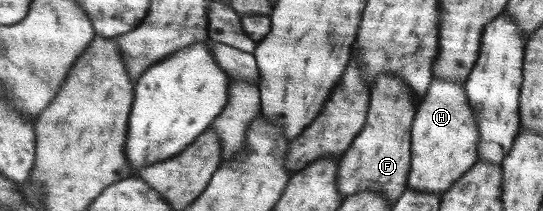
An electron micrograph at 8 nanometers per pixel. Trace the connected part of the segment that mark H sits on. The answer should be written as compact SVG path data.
M434 78L418 104L411 129L411 172L407 188L443 194L478 163L478 119L468 104L465 83Z

